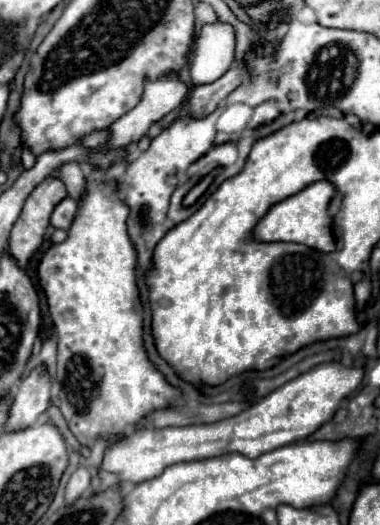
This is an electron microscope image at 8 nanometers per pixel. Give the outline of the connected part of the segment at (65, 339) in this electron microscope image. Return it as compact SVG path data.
M103 128L103 130L93 130L89 132L87 136L79 138L77 144L81 144L83 148L87 148L91 154L87 156L87 164L91 168L91 172L97 172L101 174L103 178L87 178L87 184L85 184L85 194L79 198L77 202L77 214L67 230L67 240L61 242L61 244L53 244L47 254L43 256L41 264L39 264L39 280L41 280L41 286L47 294L47 302L49 302L49 310L51 310L51 316L53 316L53 322L55 322L55 330L57 330L57 336L59 336L59 356L57 356L57 376L59 376L59 382L61 382L61 412L67 420L67 426L71 428L71 432L75 434L75 438L81 442L81 444L89 444L93 440L109 440L111 436L125 436L125 430L129 426L137 426L141 420L145 420L153 410L161 410L161 408L169 408L173 406L177 400L183 398L183 390L181 388L175 388L171 386L165 376L155 368L155 364L147 358L147 350L145 350L145 342L143 342L143 306L141 306L141 300L139 300L139 288L137 288L137 278L135 278L135 270L137 270L137 250L127 234L127 216L129 216L129 206L119 198L119 192L117 192L117 184L113 180L107 180L107 172L111 166L115 164L125 164L125 156L127 156L127 150L125 148L107 148L107 140L109 140L109 128Z

